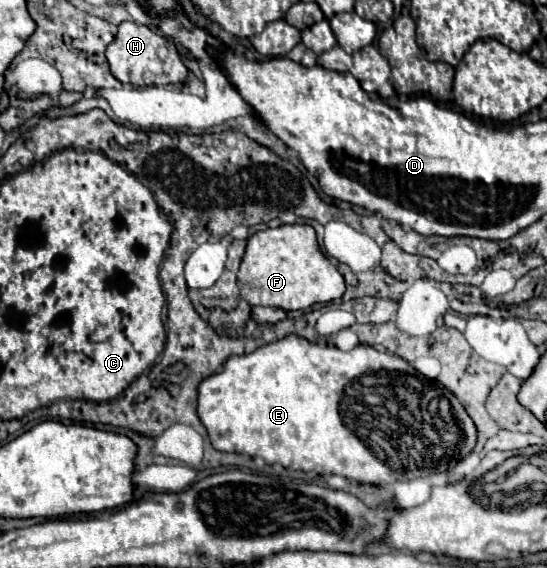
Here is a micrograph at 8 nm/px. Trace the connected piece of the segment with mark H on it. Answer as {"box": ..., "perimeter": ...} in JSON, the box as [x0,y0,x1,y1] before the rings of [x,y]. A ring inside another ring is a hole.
{"box":[106,22,188,86],"perimeter":[[[122,22],[118,26],[118,34],[106,48],[106,58],[110,64],[110,72],[122,82],[132,86],[160,86],[160,84],[182,84],[188,76],[188,70],[178,54],[176,44],[150,30],[144,24],[136,22]]]}

